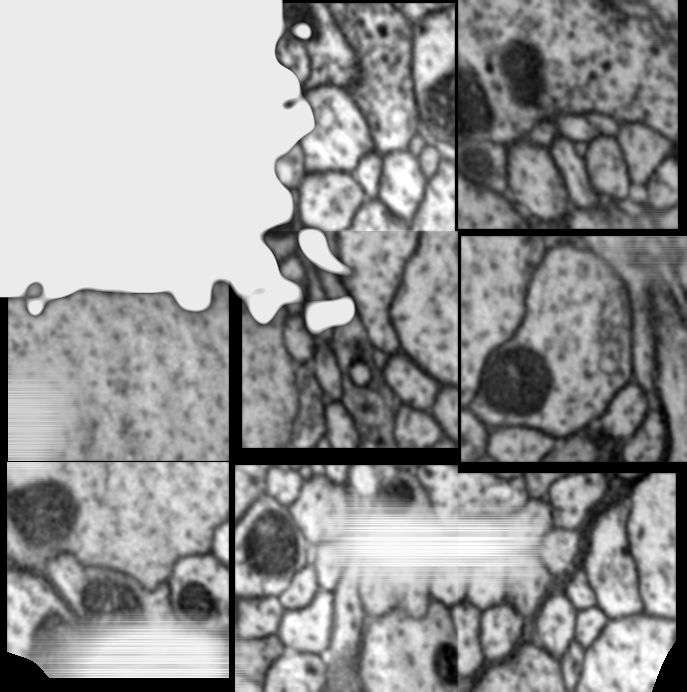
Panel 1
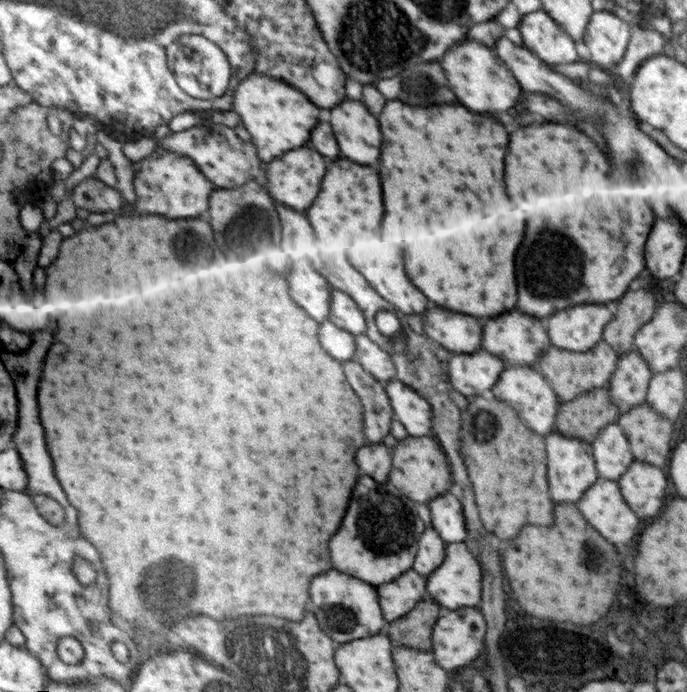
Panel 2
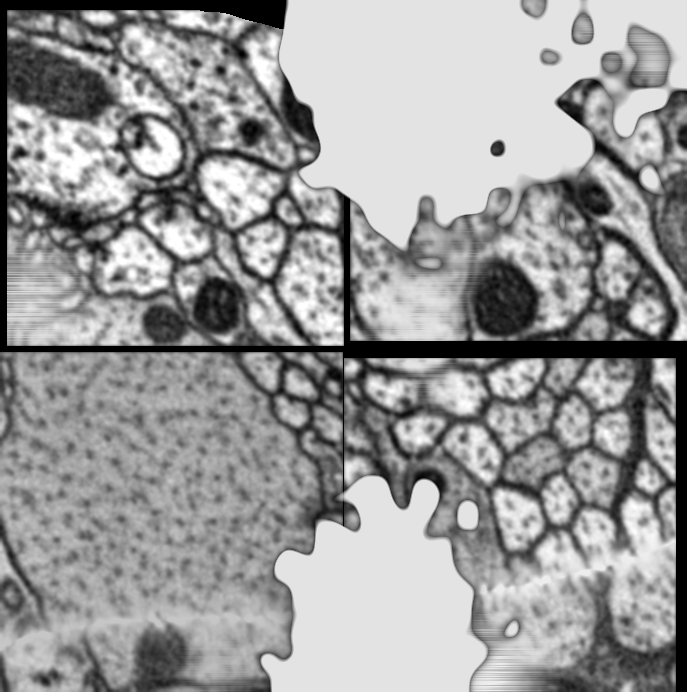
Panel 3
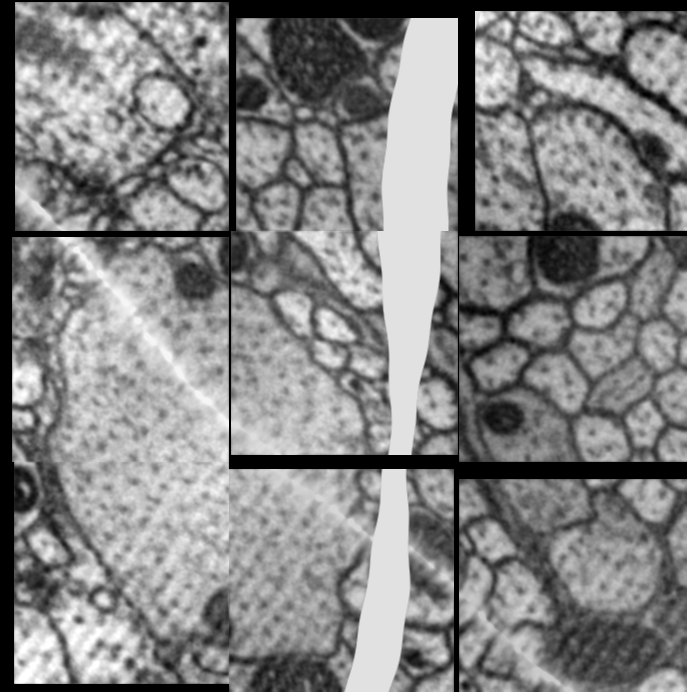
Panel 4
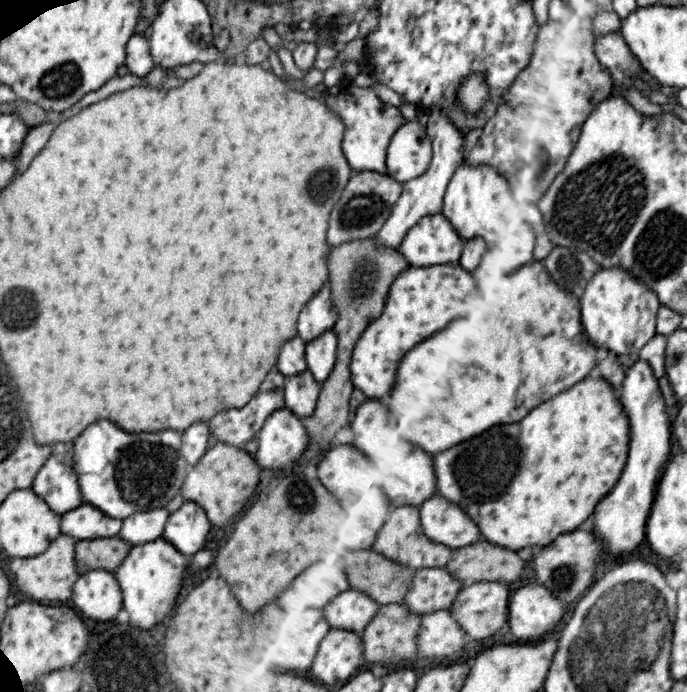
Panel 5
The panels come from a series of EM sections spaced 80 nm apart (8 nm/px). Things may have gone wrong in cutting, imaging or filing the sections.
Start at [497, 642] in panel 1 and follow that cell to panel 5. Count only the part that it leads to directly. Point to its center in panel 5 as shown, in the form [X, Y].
[338, 655]

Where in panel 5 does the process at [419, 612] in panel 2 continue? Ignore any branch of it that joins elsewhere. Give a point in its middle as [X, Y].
[106, 554]

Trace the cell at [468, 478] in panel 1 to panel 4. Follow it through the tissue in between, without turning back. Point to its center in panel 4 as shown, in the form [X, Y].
[598, 352]

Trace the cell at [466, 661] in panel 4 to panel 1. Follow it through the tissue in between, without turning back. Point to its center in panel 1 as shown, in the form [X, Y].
[257, 617]

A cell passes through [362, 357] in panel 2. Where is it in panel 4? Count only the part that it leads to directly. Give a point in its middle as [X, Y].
[363, 362]

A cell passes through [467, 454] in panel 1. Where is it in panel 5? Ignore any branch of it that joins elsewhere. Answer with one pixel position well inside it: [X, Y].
[409, 478]

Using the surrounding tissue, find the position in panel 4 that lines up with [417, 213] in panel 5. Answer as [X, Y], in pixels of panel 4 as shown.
[251, 211]

